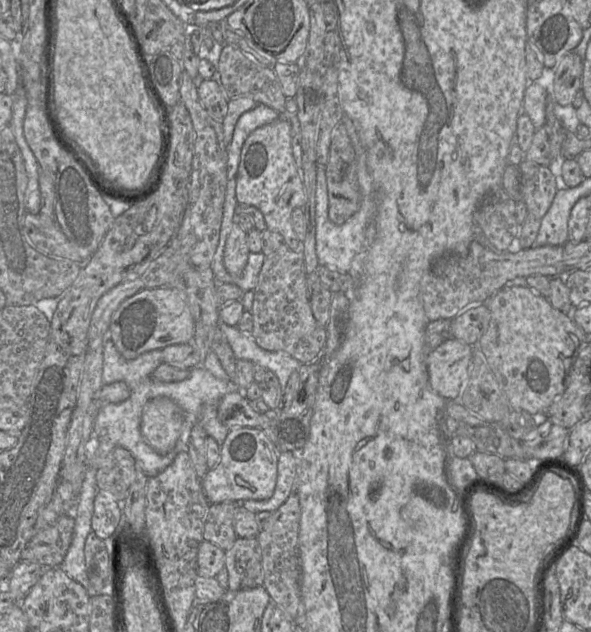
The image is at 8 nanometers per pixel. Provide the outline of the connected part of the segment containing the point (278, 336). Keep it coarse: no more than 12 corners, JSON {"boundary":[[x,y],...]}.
{"boundary":[[302,252],[265,257],[251,335],[301,364],[327,333],[308,298]]}

